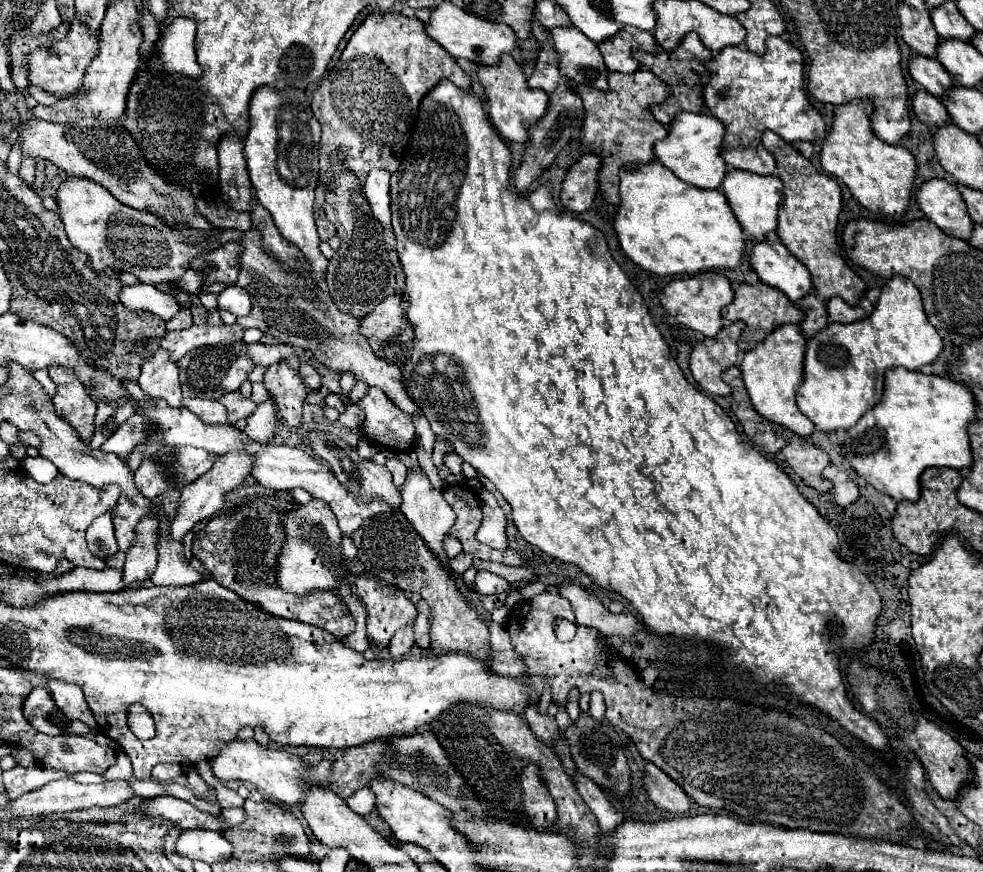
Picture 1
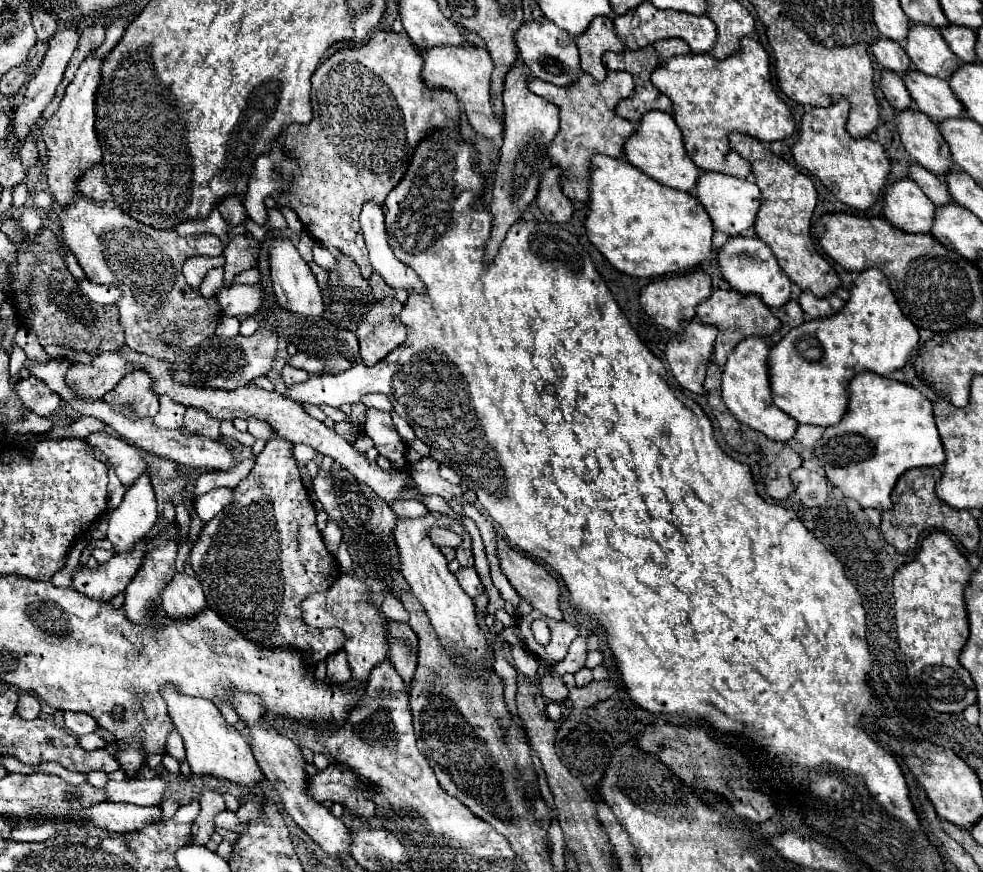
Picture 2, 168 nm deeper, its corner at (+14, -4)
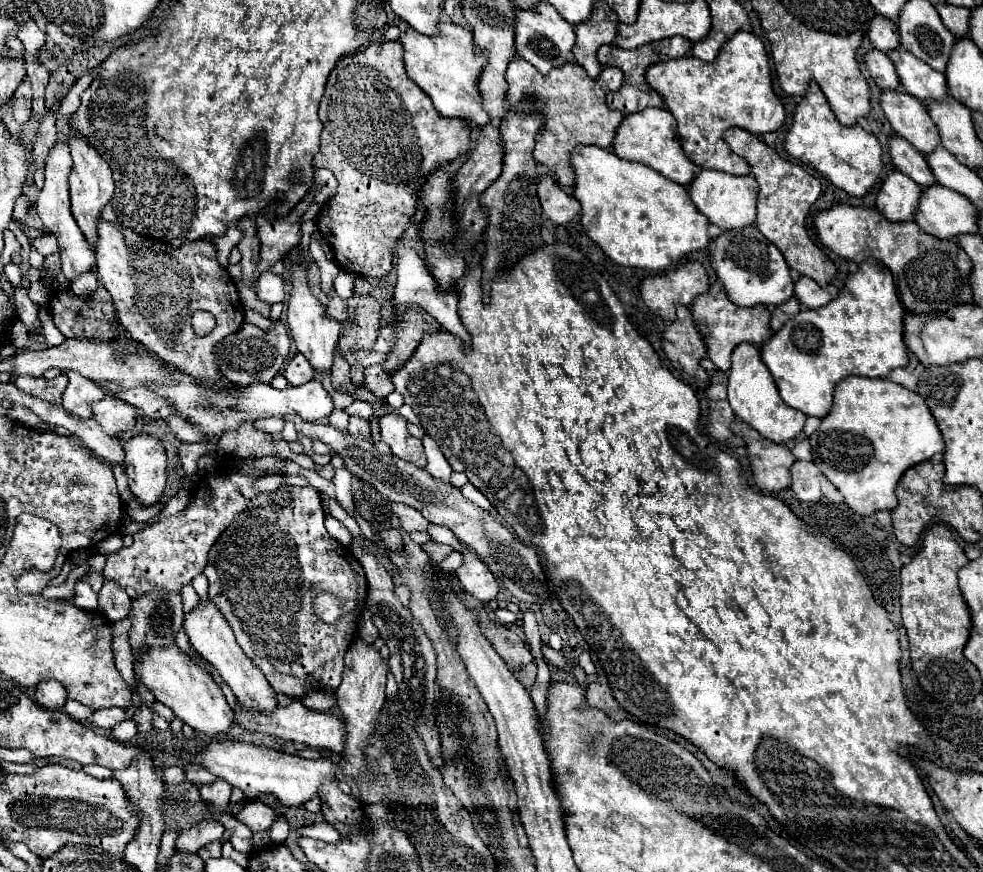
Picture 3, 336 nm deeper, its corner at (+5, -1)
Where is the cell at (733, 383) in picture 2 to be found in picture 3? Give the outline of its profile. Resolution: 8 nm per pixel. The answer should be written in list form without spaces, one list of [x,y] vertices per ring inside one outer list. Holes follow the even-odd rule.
[[[739,344],[731,354],[727,398],[729,398],[729,404],[737,418],[747,422],[763,438],[767,438],[775,444],[783,444],[783,442],[797,438],[807,420],[807,416],[803,412],[797,412],[797,410],[785,406],[785,402],[779,398],[779,390],[775,390],[775,380],[771,378],[771,372],[763,364],[759,348],[753,344]]]

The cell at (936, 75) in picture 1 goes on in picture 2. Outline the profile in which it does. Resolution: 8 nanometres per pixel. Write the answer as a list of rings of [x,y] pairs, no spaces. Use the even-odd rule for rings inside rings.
[[[880,39],[872,45],[872,53],[884,69],[888,69],[892,73],[898,73],[900,77],[904,77],[908,71],[912,71],[910,57],[906,57],[906,51],[896,41]]]

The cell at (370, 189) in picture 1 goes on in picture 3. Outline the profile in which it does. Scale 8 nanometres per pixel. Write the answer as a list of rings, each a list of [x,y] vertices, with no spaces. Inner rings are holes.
[[[397,244],[397,248],[395,248],[395,258],[397,258],[397,264],[395,264],[395,268],[397,268],[397,286],[395,286],[395,298],[393,298],[393,308],[395,308],[395,316],[401,320],[403,318],[403,312],[411,306],[411,304],[415,304],[415,306],[419,306],[419,308],[423,308],[429,316],[433,316],[447,332],[451,332],[451,334],[455,334],[455,336],[459,336],[461,338],[461,342],[463,342],[463,346],[465,348],[469,348],[469,344],[471,344],[471,336],[469,336],[469,332],[465,330],[465,326],[463,326],[463,322],[461,322],[461,318],[459,318],[459,314],[457,314],[457,296],[453,294],[453,292],[439,292],[439,290],[435,290],[435,278],[429,274],[429,270],[427,270],[427,266],[425,266],[425,262],[421,260],[421,256],[415,252],[415,250],[411,250],[409,246],[405,246],[405,244]]]

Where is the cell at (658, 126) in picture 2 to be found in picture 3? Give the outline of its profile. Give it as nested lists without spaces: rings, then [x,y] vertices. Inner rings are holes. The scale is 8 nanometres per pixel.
[[[645,108],[643,112],[627,114],[615,132],[613,154],[617,154],[623,160],[651,166],[653,170],[661,172],[663,176],[681,186],[687,186],[697,172],[697,166],[685,156],[681,142],[675,134],[675,118],[665,108]]]

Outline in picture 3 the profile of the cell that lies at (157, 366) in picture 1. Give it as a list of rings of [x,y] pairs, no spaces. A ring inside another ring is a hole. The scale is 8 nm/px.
[[[105,396],[103,400],[95,402],[91,406],[93,420],[103,426],[105,434],[111,434],[113,438],[119,438],[121,432],[135,428],[135,418],[139,416],[139,410],[127,402],[121,402],[117,398]]]

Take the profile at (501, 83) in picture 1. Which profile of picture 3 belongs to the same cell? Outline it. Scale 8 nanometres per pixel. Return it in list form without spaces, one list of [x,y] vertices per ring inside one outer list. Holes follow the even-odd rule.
[[[439,22],[439,34],[435,36],[423,36],[415,30],[411,30],[411,26],[407,28],[407,32],[399,38],[399,42],[403,44],[403,62],[405,62],[405,72],[407,76],[433,100],[433,106],[437,110],[439,116],[443,118],[463,118],[467,116],[467,108],[469,108],[469,116],[467,120],[473,122],[473,124],[479,124],[479,126],[485,126],[489,122],[489,116],[487,112],[481,108],[481,96],[479,96],[479,90],[477,86],[477,80],[479,80],[479,74],[487,62],[487,54],[485,52],[479,53],[479,56],[475,54],[475,48],[473,48],[473,34],[453,22]]]

